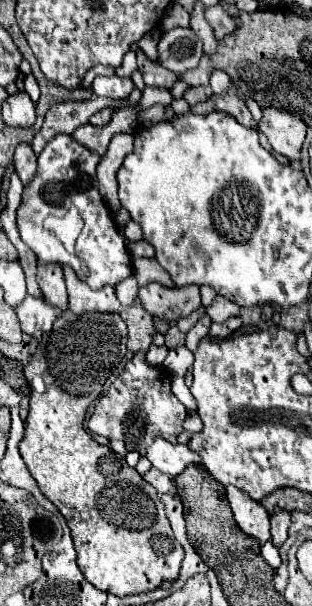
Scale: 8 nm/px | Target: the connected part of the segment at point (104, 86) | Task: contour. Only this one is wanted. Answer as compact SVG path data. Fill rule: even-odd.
M97 76L93 82L93 92L97 96L107 98L127 98L133 90L131 78L119 78L119 76Z

